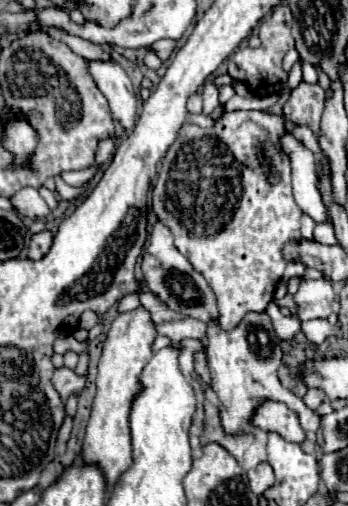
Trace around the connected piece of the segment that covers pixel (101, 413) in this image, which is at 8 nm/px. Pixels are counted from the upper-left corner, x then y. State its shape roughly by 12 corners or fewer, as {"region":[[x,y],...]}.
{"region":[[142,306],[106,336],[82,464],[108,488],[132,466],[128,428],[156,326]]}

